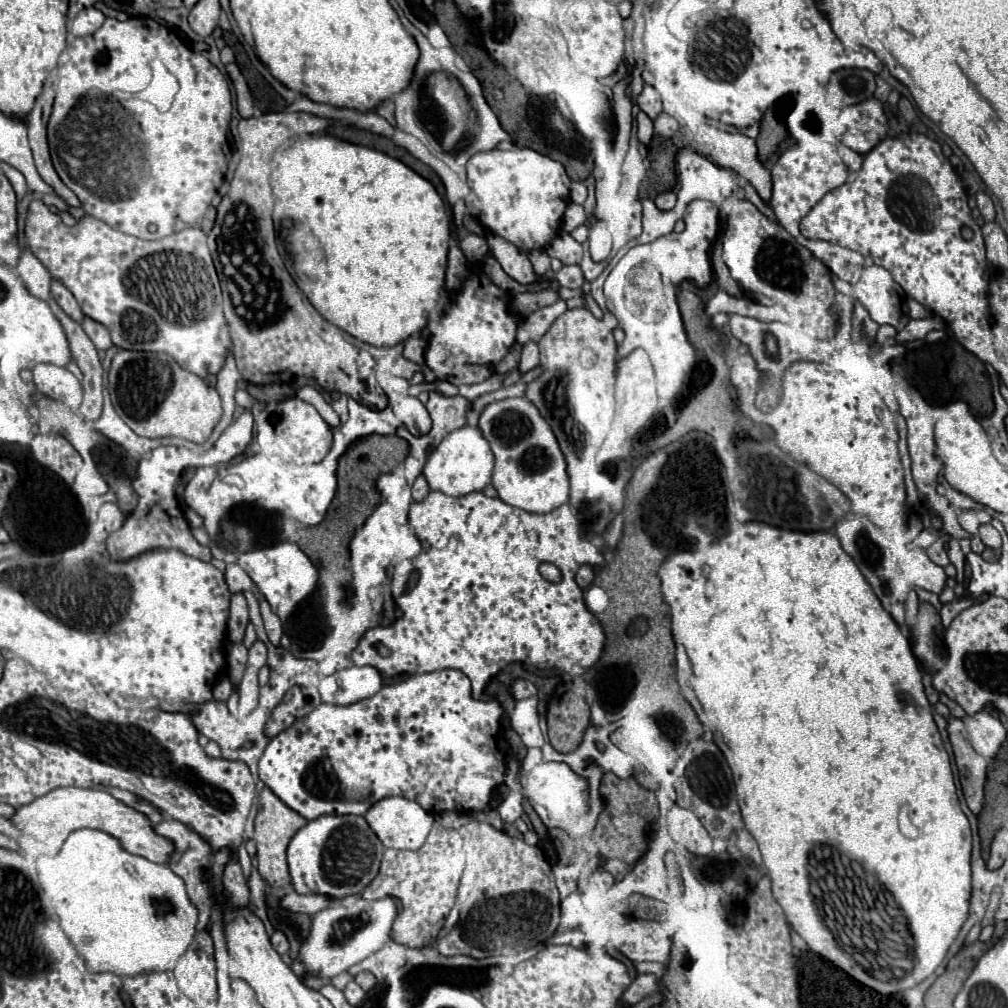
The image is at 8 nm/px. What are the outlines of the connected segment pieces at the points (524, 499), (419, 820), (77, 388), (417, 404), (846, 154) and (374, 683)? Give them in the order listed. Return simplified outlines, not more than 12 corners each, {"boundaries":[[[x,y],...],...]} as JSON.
{"boundaries":[[[531,401],[479,419],[501,501],[551,513],[569,501],[567,461]],[[403,797],[381,799],[365,819],[391,849],[419,849],[433,815]],[[33,367],[37,391],[79,409],[83,389],[67,367]],[[403,397],[395,415],[413,435],[425,435],[431,419],[417,397]],[[843,147],[841,159],[851,173],[861,167],[863,155]],[[351,665],[319,681],[325,703],[351,705],[383,687],[379,669]]]}

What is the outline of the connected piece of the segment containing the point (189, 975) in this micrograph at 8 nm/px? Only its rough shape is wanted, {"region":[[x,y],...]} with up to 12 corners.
{"region":[[199,931],[173,975],[189,999],[217,999],[213,939]]}

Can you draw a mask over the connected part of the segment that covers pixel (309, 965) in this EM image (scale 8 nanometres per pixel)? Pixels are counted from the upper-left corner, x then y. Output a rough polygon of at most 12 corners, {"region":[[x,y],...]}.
{"region":[[397,897],[313,917],[293,961],[335,977],[391,939]]}

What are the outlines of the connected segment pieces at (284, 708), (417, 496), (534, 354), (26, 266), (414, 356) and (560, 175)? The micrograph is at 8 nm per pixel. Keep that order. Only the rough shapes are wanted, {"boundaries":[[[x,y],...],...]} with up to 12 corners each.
{"boundaries":[[[291,687],[275,707],[265,733],[275,737],[313,707],[301,687]],[[423,475],[413,483],[413,499],[423,501],[429,493]],[[525,343],[519,361],[519,373],[539,365],[537,343]],[[29,249],[17,275],[33,297],[51,297],[51,275]],[[421,337],[405,341],[403,355],[423,365],[425,341]],[[533,149],[467,163],[467,213],[521,251],[561,229],[569,177]]]}

